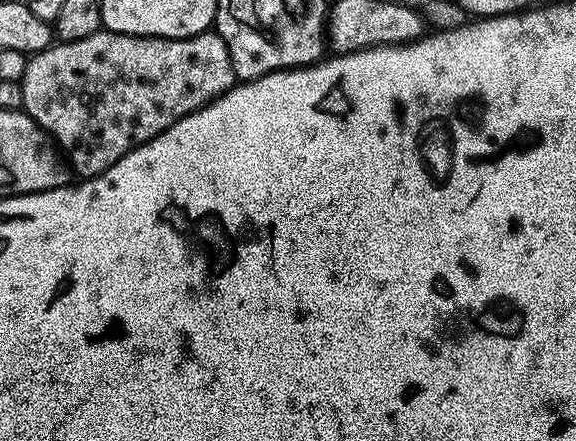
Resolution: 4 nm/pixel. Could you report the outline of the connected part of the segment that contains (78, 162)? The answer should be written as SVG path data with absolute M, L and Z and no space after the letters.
M101 30L89 38L81 38L77 42L59 42L41 53L32 55L28 59L27 69L21 83L25 94L22 111L33 117L43 127L43 131L51 137L52 141L62 149L70 171L74 175L75 172L79 175L76 177L83 180L92 180L94 176L105 174L105 170L117 166L117 162L121 162L121 158L125 158L125 154L153 142L153 138L165 134L165 130L169 130L177 122L181 122L194 112L199 112L206 104L219 100L226 92L236 87L237 81L233 70L233 58L229 58L229 46L225 46L223 39L214 30L202 32L199 36L185 38L184 40L166 40L165 38L153 38L152 36L126 36L125 34Z

